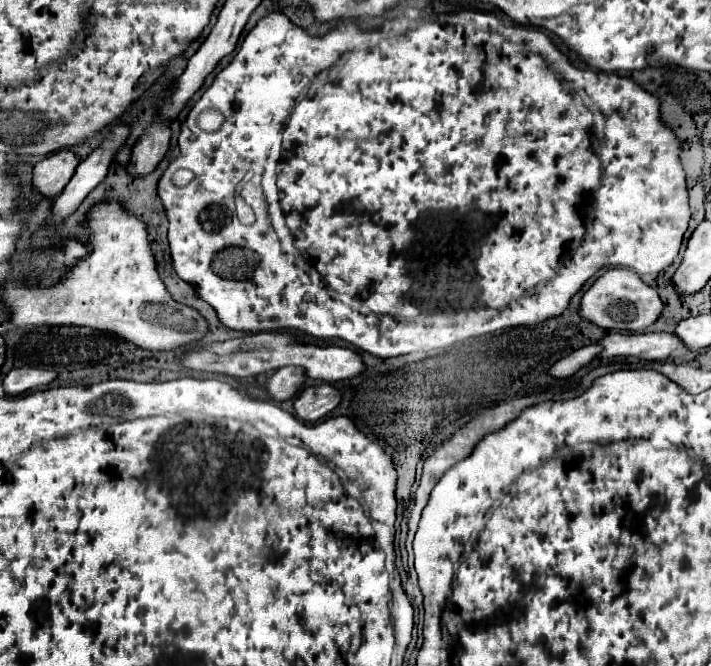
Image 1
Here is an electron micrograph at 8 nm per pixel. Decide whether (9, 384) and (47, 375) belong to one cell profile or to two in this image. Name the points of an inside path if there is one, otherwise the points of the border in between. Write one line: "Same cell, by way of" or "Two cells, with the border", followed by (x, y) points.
Same cell, by way of (13, 387)

